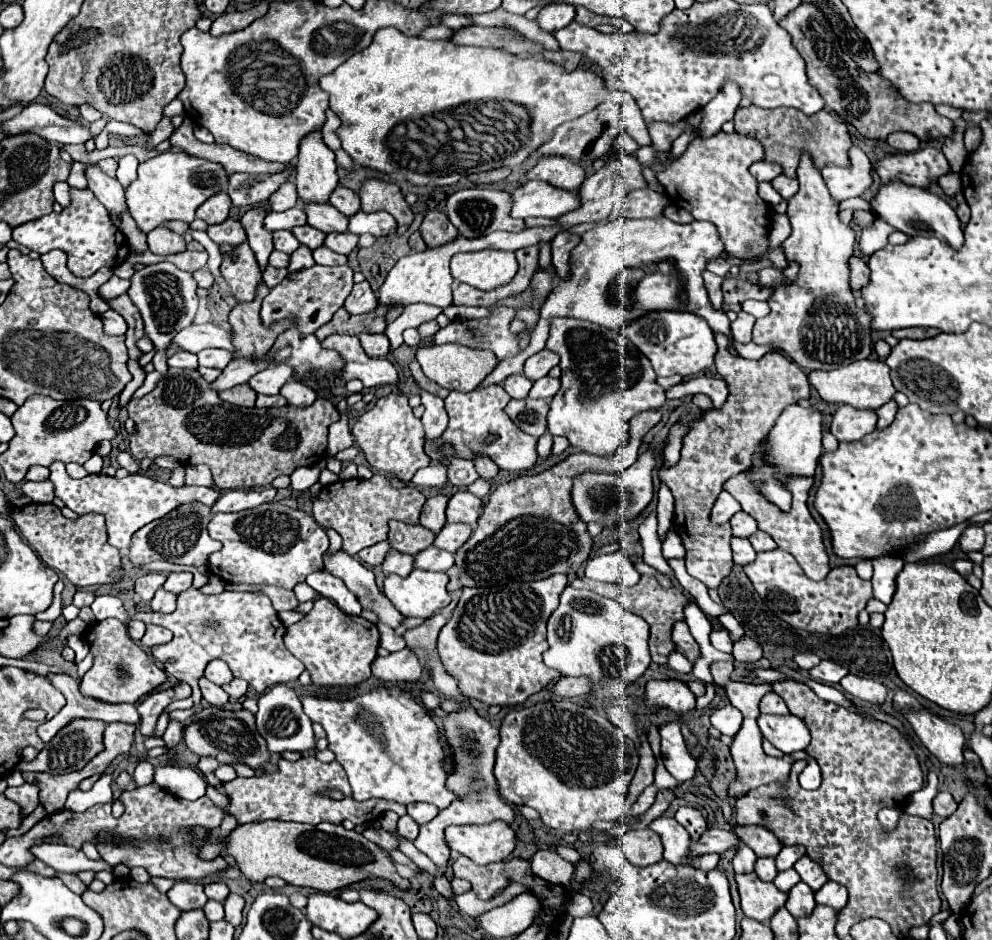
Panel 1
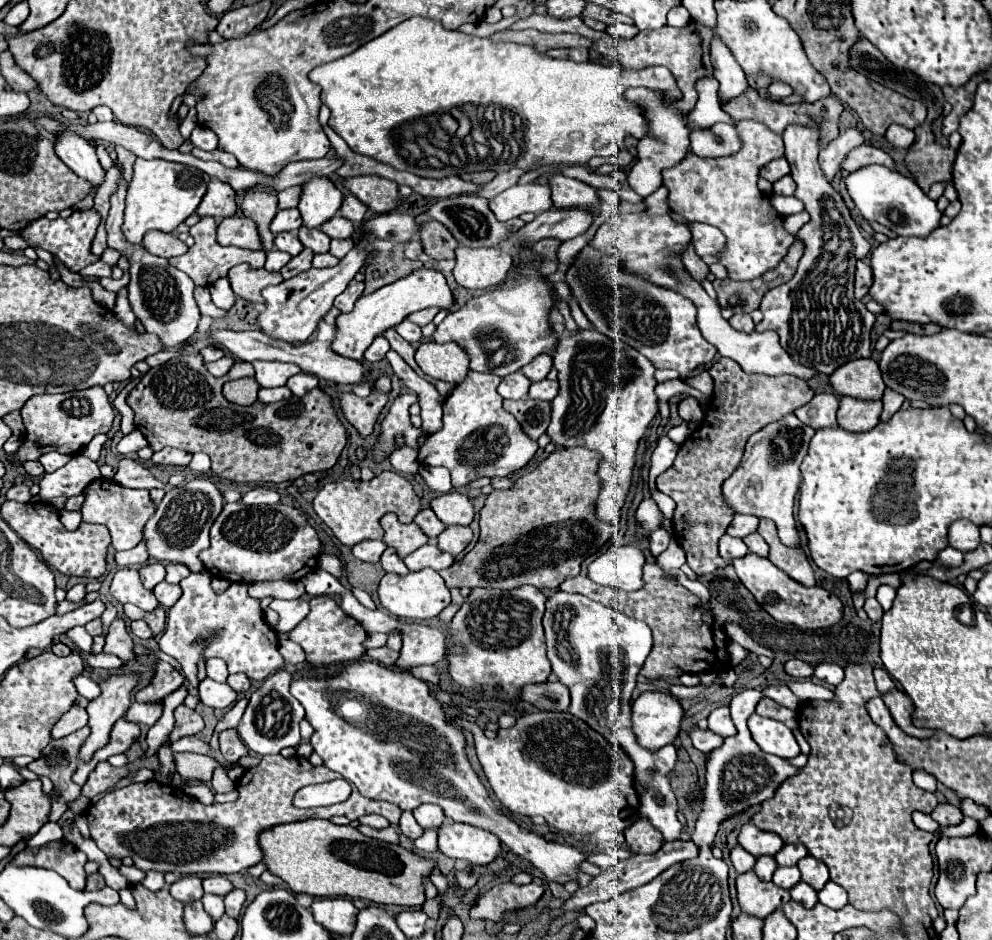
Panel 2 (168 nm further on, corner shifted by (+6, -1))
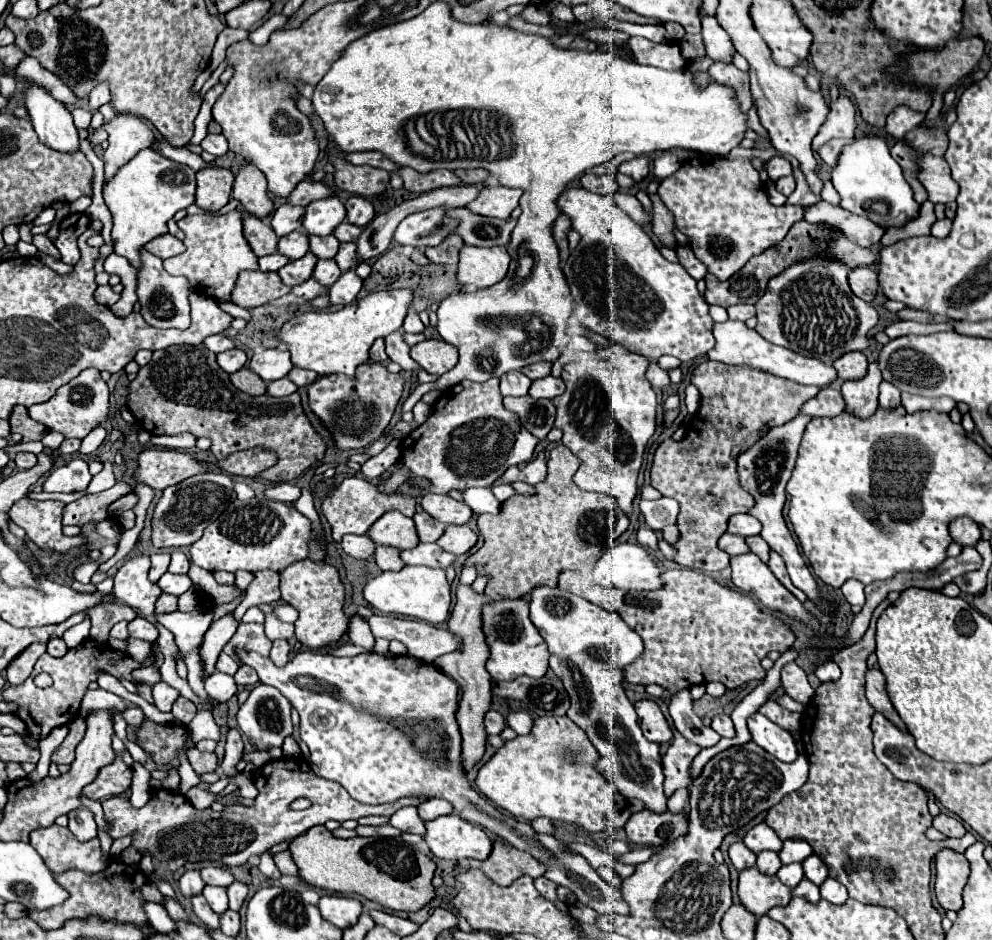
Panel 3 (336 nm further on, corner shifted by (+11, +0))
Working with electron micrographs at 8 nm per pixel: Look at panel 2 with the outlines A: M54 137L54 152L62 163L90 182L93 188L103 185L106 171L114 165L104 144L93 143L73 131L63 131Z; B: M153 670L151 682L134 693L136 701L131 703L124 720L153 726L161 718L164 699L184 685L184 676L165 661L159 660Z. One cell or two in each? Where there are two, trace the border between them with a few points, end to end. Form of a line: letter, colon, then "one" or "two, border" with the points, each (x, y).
A: two, border (96, 143), (95, 152), (100, 166), (105, 171)
B: two, border (136, 701), (150, 702), (163, 701)

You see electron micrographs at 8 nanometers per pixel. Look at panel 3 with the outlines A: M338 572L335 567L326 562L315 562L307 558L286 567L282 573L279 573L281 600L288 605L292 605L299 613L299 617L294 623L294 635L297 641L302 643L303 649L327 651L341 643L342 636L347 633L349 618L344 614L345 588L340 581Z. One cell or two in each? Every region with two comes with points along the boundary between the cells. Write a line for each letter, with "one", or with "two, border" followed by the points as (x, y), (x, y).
A: one

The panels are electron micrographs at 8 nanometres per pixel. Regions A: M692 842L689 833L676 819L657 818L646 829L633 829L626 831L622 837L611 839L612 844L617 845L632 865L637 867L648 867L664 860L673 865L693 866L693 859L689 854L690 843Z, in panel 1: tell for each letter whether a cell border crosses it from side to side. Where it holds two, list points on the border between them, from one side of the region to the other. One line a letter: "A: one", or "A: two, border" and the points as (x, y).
A: two, border (647, 828), (650, 828), (659, 837), (663, 848), (663, 859)

